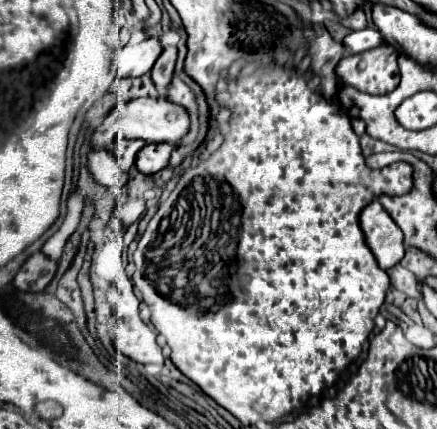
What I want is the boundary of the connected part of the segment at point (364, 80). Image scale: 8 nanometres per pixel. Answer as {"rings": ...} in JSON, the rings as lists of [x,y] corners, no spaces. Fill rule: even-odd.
{"rings":[[[380,44],[380,46],[372,48],[372,50],[346,56],[336,66],[338,84],[350,84],[356,90],[366,92],[366,94],[386,94],[386,92],[392,92],[398,86],[398,82],[400,82],[400,72],[398,72],[398,64],[396,64],[398,54],[400,52],[394,46]]]}

